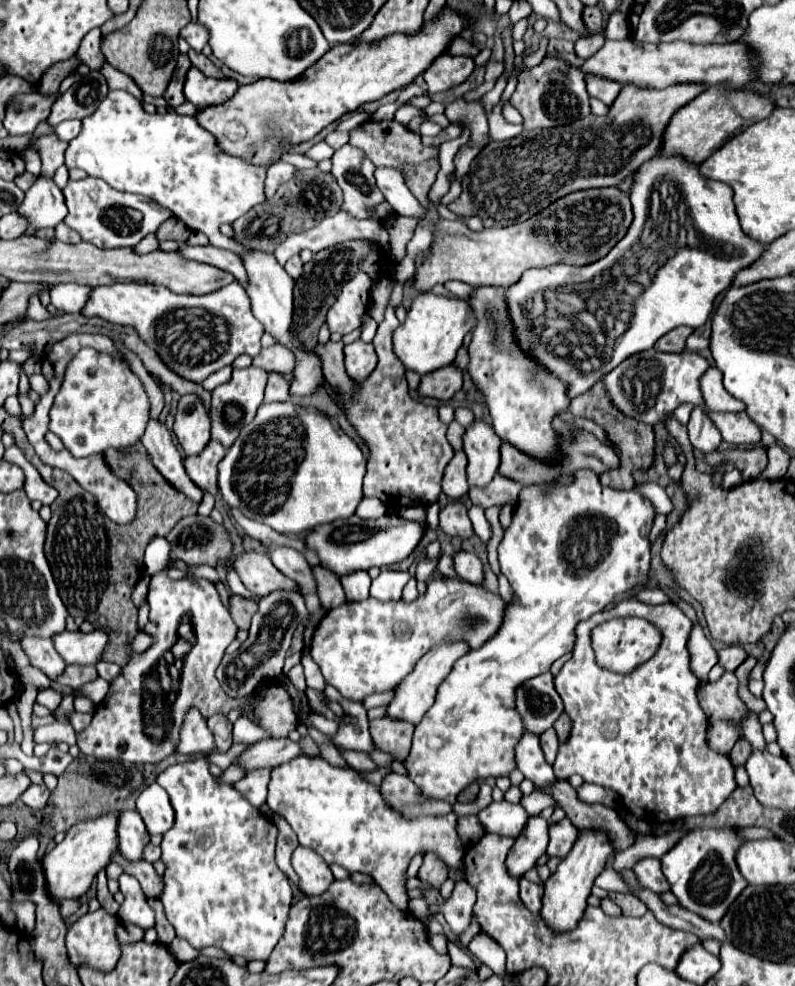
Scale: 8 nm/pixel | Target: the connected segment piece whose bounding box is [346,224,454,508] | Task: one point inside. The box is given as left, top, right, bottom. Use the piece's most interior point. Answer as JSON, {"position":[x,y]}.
{"position":[409,450]}

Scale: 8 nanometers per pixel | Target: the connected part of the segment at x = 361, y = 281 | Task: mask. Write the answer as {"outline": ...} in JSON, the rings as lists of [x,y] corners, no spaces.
{"outline":[[[358,272],[340,292],[338,300],[328,312],[328,328],[330,332],[350,334],[352,330],[360,328],[360,318],[364,316],[368,304],[366,294],[372,288],[372,278],[366,272]]]}

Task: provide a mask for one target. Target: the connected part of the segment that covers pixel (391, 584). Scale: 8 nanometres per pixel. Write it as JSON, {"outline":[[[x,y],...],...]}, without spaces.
{"outline":[[[382,570],[378,578],[372,580],[372,588],[370,588],[370,596],[382,602],[388,600],[400,600],[402,596],[402,588],[408,582],[408,572],[398,572],[398,570]]]}

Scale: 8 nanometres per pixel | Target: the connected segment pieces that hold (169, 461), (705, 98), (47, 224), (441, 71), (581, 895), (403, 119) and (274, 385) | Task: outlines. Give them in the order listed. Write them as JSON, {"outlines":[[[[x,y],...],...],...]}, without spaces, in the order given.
{"outlines":[[[[150,418],[146,432],[142,434],[142,444],[146,444],[148,454],[154,462],[154,466],[162,472],[164,478],[168,478],[168,482],[176,488],[180,488],[184,494],[188,494],[194,502],[202,500],[202,490],[196,488],[196,484],[192,484],[192,480],[188,480],[188,474],[182,466],[182,456],[176,450],[166,424],[162,424],[158,418]]],[[[710,86],[706,92],[696,96],[684,108],[680,108],[668,122],[662,134],[662,146],[656,156],[680,156],[690,164],[700,164],[714,150],[724,146],[732,136],[744,132],[756,120],[764,120],[774,110],[774,102],[766,96],[752,92],[728,90],[724,86]]],[[[38,176],[26,192],[26,198],[20,204],[18,212],[30,222],[26,234],[34,234],[38,228],[54,228],[60,224],[66,218],[68,208],[64,204],[64,194],[56,182],[52,178]]],[[[440,54],[422,76],[428,84],[430,94],[434,94],[462,84],[472,74],[472,70],[474,70],[474,58]]],[[[580,832],[580,838],[576,846],[570,850],[570,854],[560,862],[556,872],[544,882],[544,900],[540,916],[544,924],[560,934],[560,932],[572,932],[584,910],[586,910],[586,898],[590,896],[590,888],[594,884],[594,878],[602,872],[608,858],[614,854],[612,844],[608,842],[608,836],[602,836],[602,832]]],[[[404,104],[404,106],[400,106],[400,108],[398,108],[398,112],[396,112],[394,120],[396,120],[396,122],[400,122],[402,126],[408,126],[408,124],[412,122],[412,118],[416,118],[416,116],[426,118],[426,114],[422,112],[422,108],[416,108],[416,106],[408,106],[408,104]]],[[[268,372],[268,386],[264,402],[282,402],[290,396],[290,384],[282,376],[282,372]]]]}

